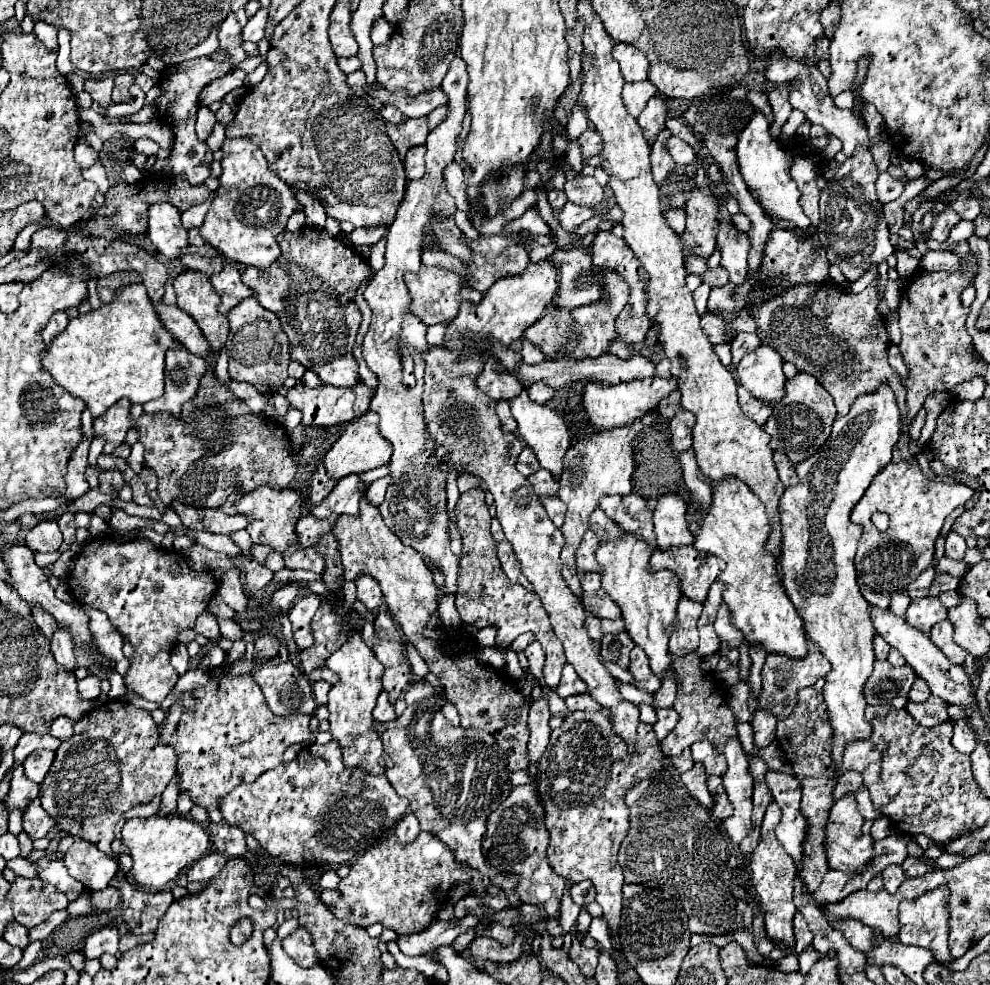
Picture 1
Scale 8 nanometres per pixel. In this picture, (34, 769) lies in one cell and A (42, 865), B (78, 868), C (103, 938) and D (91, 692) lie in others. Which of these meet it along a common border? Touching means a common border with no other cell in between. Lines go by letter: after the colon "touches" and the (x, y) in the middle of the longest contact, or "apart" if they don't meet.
A: apart
B: apart
C: apart
D: apart

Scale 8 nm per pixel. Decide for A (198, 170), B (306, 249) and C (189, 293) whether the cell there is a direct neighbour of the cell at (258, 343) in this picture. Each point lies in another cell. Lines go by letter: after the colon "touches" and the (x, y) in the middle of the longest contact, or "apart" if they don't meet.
A: apart
B: touches (278, 320)
C: touches (228, 331)

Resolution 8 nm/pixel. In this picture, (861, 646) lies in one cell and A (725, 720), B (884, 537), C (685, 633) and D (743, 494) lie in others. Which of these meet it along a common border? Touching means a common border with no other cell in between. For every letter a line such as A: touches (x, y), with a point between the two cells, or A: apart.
A: apart
B: touches (861, 534)
C: apart
D: touches (791, 600)

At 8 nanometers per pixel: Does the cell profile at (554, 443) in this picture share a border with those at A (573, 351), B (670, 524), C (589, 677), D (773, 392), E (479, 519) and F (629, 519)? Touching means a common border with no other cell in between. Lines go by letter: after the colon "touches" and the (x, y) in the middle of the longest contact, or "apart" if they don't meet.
A: apart
B: apart
C: touches (519, 438)
D: apart
E: apart
F: apart

